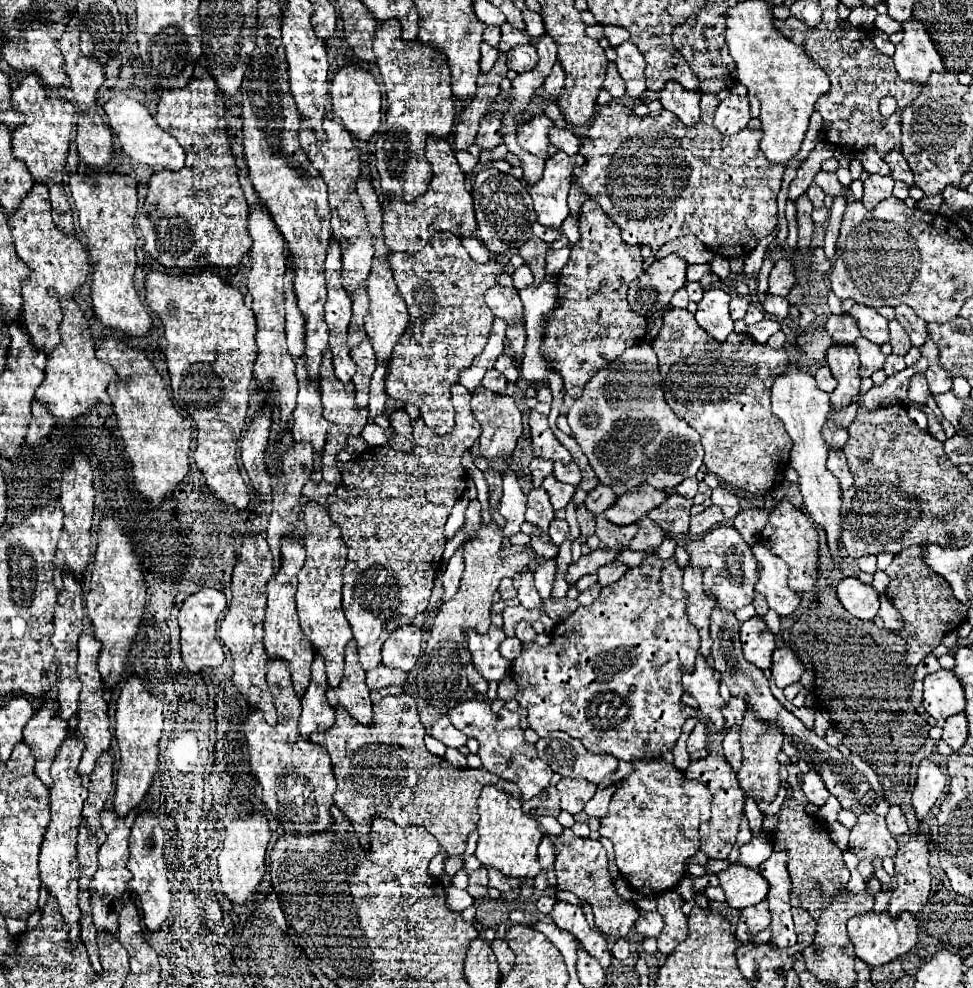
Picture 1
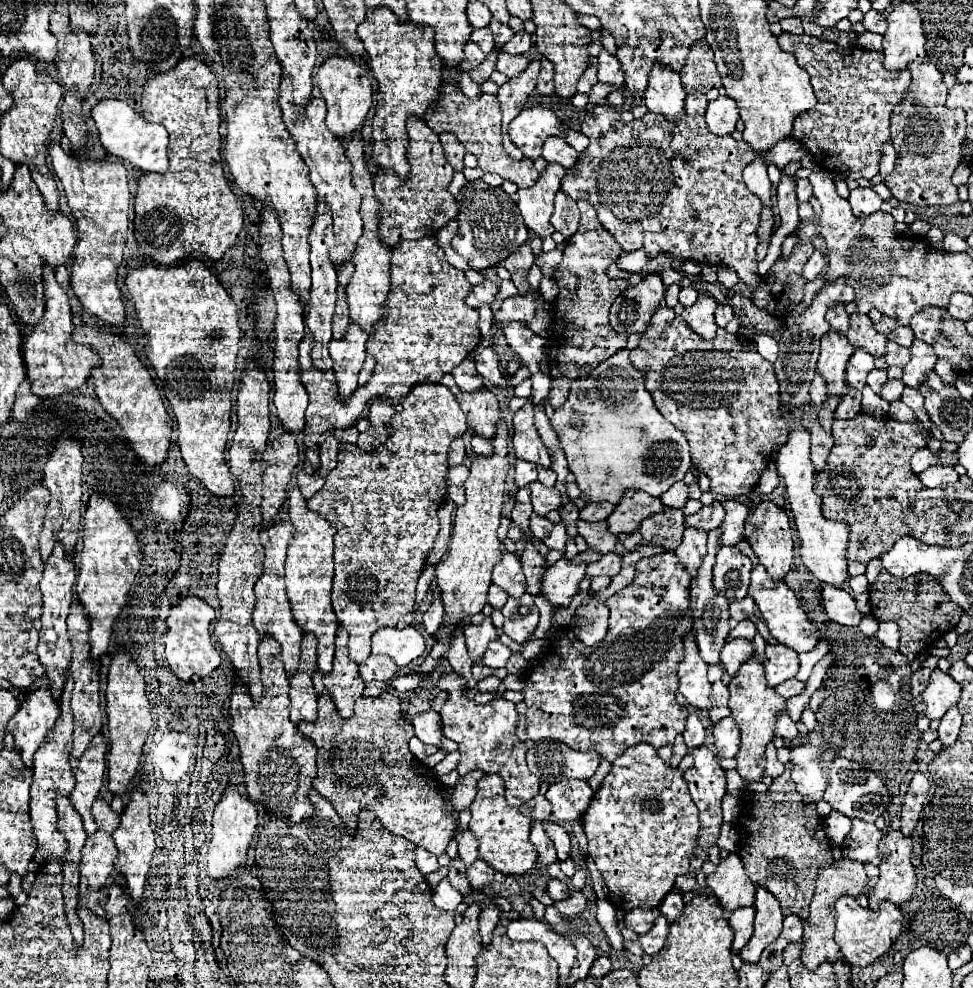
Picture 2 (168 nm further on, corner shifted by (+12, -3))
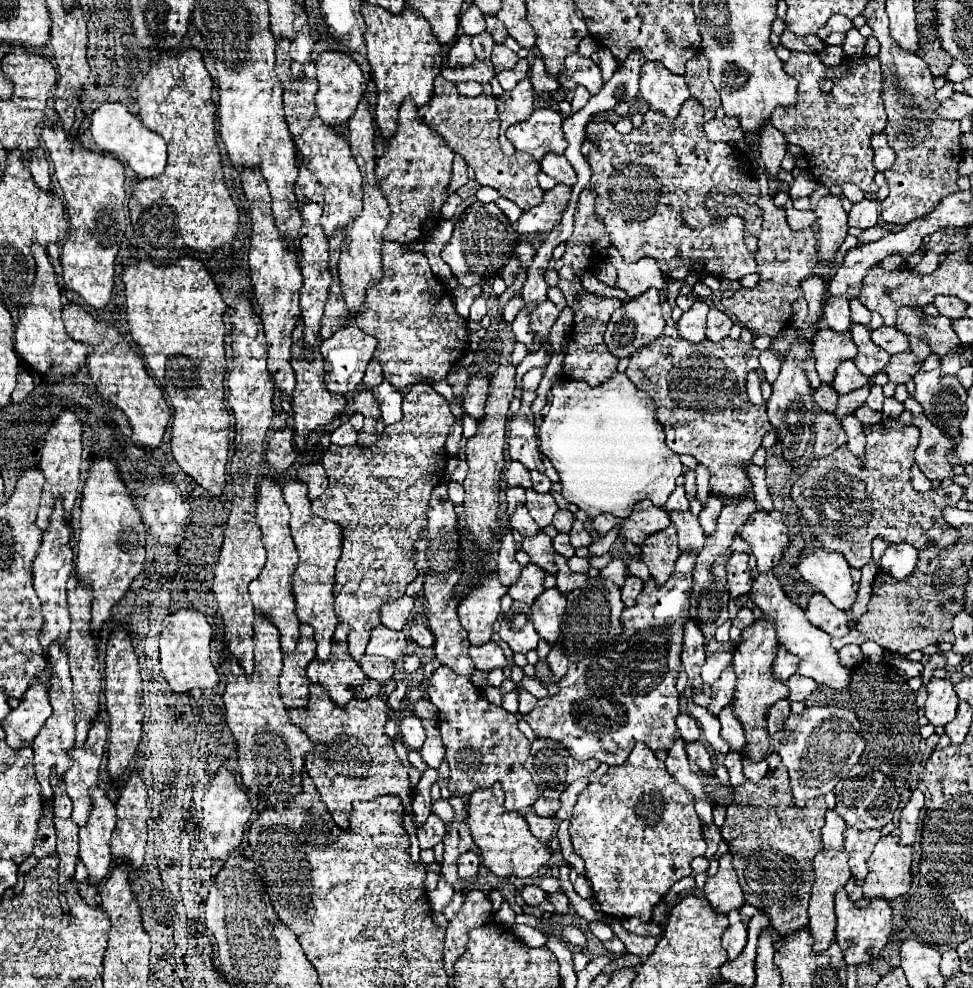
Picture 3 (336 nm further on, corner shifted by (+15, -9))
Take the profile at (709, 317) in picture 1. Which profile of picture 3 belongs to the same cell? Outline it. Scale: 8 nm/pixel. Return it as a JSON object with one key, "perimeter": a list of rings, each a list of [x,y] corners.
{"perimeter":[[[696,300],[694,306],[682,314],[678,320],[680,336],[688,342],[702,342],[706,340],[706,316],[708,316],[708,304],[704,300]]]}

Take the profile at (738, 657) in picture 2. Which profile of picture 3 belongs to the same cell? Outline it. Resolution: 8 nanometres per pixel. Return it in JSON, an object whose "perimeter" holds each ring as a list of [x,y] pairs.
{"perimeter":[[[728,664],[726,670],[722,672],[722,676],[712,684],[712,704],[708,706],[710,714],[718,716],[718,712],[728,706],[732,702],[732,694],[734,694],[734,686],[736,686],[736,674],[734,674],[734,666]]]}

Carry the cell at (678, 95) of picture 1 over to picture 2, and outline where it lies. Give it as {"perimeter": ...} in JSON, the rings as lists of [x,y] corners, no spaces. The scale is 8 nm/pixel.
{"perimeter":[[[655,62],[645,90],[645,106],[651,112],[663,114],[669,122],[675,122],[685,116],[685,96],[687,94],[681,86],[679,72],[671,70],[669,66],[663,66],[663,62]]]}

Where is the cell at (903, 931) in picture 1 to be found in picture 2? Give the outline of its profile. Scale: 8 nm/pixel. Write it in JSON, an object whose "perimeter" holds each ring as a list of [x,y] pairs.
{"perimeter":[[[841,896],[835,902],[837,908],[837,928],[835,928],[835,942],[841,948],[843,958],[853,966],[869,966],[879,956],[883,956],[891,944],[901,934],[903,914],[899,906],[891,902],[881,902],[881,908],[875,912],[871,908],[861,908],[853,896]]]}

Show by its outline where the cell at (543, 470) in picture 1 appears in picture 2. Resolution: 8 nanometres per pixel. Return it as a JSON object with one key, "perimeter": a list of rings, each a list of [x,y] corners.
{"perimeter":[[[517,460],[515,464],[515,484],[517,486],[527,486],[537,480],[537,466],[533,462]]]}

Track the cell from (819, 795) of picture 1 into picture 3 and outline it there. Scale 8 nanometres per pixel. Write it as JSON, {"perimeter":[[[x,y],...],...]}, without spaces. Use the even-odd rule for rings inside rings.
{"perimeter":[[[812,706],[802,714],[790,714],[786,728],[774,736],[774,750],[788,768],[796,806],[832,792],[838,780],[860,760],[864,748],[866,740],[860,736],[860,718],[842,706]],[[784,738],[788,738],[786,744],[780,742]]]}

